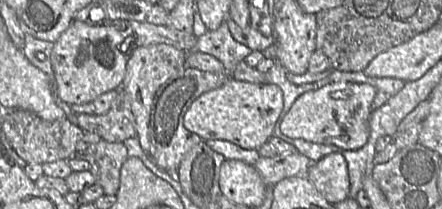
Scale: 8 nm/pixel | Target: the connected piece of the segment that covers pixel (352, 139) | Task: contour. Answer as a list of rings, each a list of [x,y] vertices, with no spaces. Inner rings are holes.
[[[329,83],[301,94],[279,124],[280,132],[292,139],[335,145],[343,150],[359,150],[369,137],[369,117],[376,89],[366,83]]]

